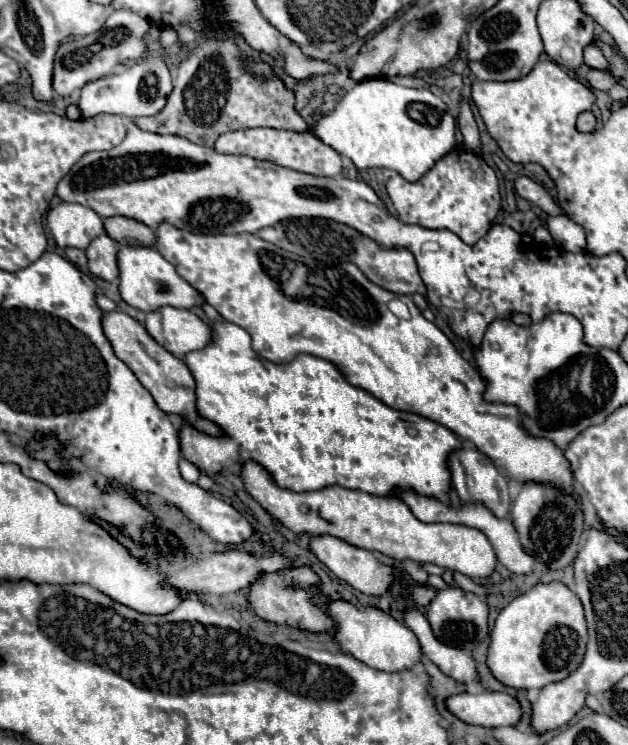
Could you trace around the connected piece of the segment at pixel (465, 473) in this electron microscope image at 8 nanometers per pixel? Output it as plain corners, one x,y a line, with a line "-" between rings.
458,448
448,456
448,470
452,478
452,486
458,492
460,500
472,500
472,502
482,502
488,506
496,516
506,518
510,512
510,496
508,496
508,486
506,478
498,472
496,464
484,456
476,448

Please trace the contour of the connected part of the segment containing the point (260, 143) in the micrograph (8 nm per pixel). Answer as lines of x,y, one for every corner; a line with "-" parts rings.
246,128
226,132
216,140
214,146
224,154
244,154
258,160
272,160
284,168
292,168
298,172
314,174
314,176
338,176
342,172
342,160
336,150
318,140
312,132
292,132
292,130
276,130
276,128

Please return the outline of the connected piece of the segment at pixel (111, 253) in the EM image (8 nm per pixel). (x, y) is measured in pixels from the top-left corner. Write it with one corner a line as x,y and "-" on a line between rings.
106,234
94,238
90,242
90,246
86,248
86,256
88,256
88,270
102,278
102,280
116,280
118,278
118,266
116,266
116,242
112,238
108,238

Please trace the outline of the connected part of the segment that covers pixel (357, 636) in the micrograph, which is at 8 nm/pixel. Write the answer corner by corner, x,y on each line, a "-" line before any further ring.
334,600
328,606
330,616
336,622
336,642
344,652
350,652
356,660
368,664
370,668
382,672
402,672
410,670
422,658
422,648
416,634
406,626
396,622
392,616
384,614
380,608
360,610
350,602

